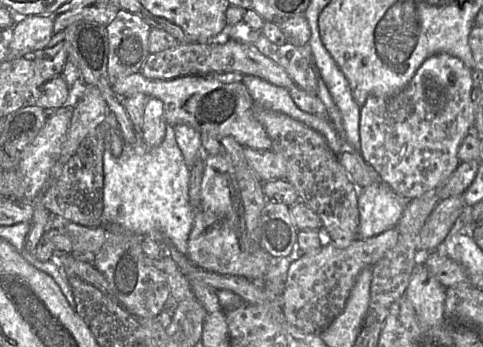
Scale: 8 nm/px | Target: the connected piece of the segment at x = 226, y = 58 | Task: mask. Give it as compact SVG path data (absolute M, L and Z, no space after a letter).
M218 39L208 43L179 43L175 47L150 53L139 71L144 77L154 80L170 80L190 75L207 75L214 72L239 72L242 75L259 77L287 90L294 81L286 71L261 54L253 44L233 39Z

